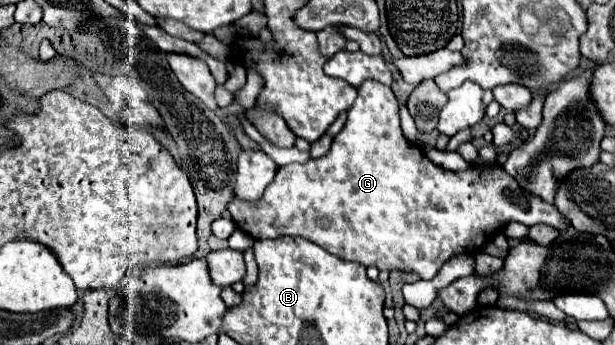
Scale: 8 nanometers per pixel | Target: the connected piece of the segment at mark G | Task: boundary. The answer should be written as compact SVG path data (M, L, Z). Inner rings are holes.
M365 81L357 93L359 95L349 109L347 123L335 135L327 155L309 159L303 165L291 163L279 167L273 183L257 201L233 199L229 203L227 211L239 229L255 239L299 235L321 245L337 257L359 261L365 267L375 265L381 271L399 269L405 273L415 273L421 279L433 279L451 259L451 255L473 255L481 251L499 231L503 231L513 221L525 227L543 223L561 233L571 227L571 223L555 205L545 203L541 197L527 189L521 189L519 183L501 165L477 165L465 171L447 171L433 165L421 147L403 137L397 99L391 87L377 81Z

